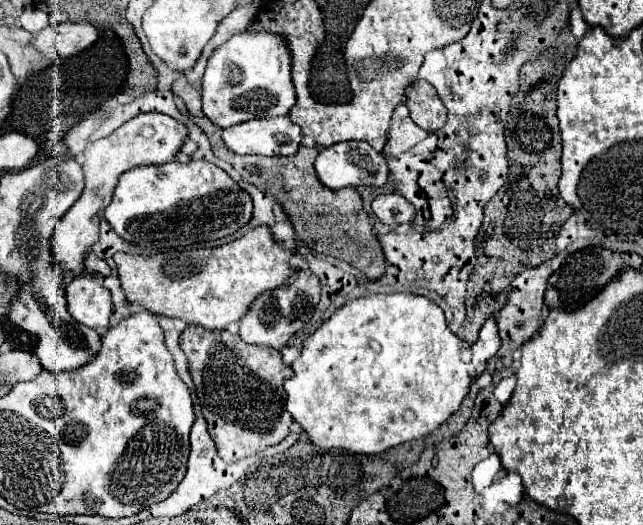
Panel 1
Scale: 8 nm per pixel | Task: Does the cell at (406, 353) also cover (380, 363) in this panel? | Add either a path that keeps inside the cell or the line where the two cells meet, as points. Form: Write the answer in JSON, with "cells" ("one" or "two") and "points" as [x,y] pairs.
{"cells":"one","points":[[393,352]]}

